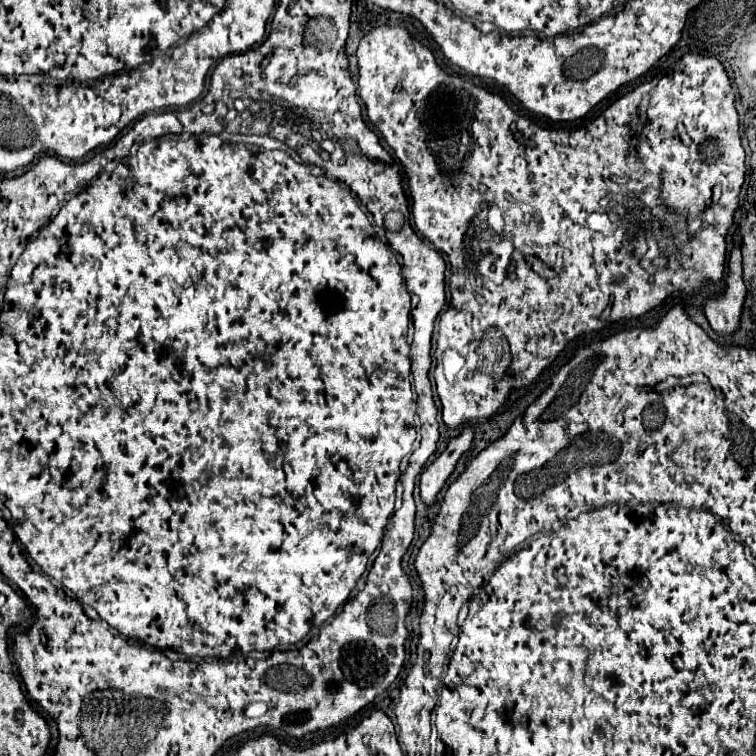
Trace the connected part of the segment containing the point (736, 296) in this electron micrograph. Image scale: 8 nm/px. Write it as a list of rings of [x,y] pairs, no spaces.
[[[738,246],[730,252],[726,284],[728,284],[726,292],[722,296],[710,298],[710,302],[704,308],[704,314],[718,336],[734,334],[740,328],[740,314],[746,298],[746,286],[742,282],[742,256]]]

